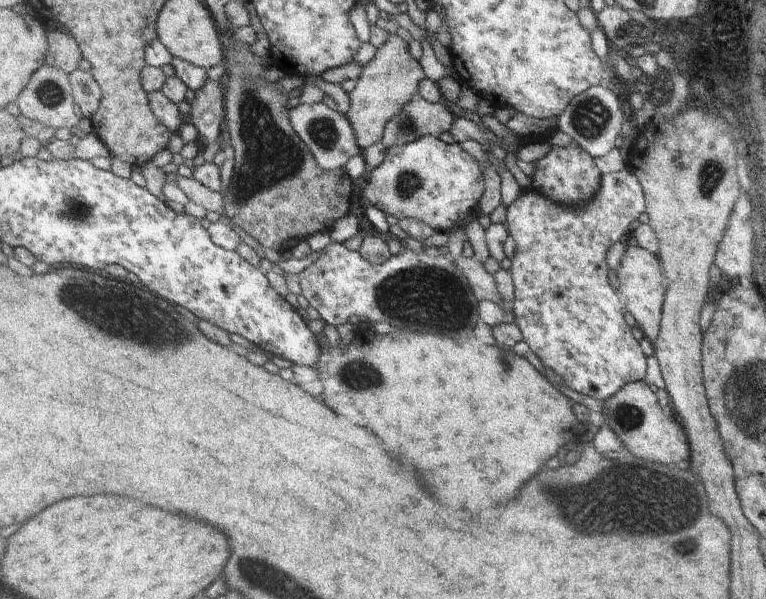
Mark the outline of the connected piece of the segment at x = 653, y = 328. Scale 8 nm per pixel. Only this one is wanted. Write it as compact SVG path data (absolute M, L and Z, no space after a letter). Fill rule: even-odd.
M636 245L628 248L621 264L617 271L619 274L618 291L627 303L630 300L630 290L632 290L632 302L630 302L628 310L634 312L634 316L644 324L646 335L652 341L656 341L661 336L663 310L671 284L668 275L664 271L663 261L646 247ZM636 292L638 292L638 306L636 306Z

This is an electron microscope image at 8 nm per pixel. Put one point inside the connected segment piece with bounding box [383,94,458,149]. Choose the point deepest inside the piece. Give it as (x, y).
(420, 118)

